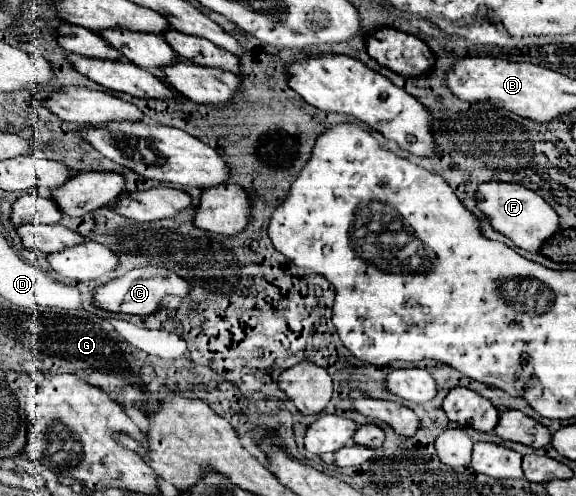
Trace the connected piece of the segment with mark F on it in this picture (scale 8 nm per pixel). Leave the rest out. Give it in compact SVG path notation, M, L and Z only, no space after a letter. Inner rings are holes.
M482 182L476 188L476 202L496 232L508 236L518 248L528 250L528 252L538 252L540 246L560 228L558 214L550 208L550 204L544 202L540 194L520 184Z

